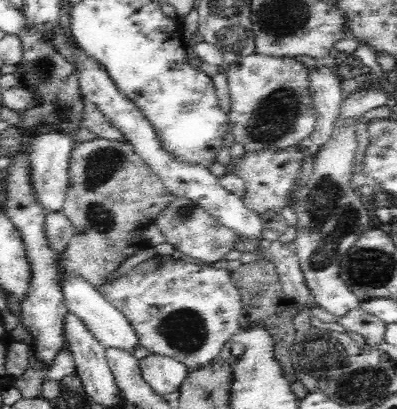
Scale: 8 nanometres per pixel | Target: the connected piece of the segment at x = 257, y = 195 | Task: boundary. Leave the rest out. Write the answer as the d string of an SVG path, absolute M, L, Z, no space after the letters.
M297 146L276 152L259 154L247 152L242 164L230 169L230 172L243 179L247 184L247 199L245 199L244 205L259 214L269 209L282 209L287 201L287 194L295 187L294 183L303 159L303 152Z

